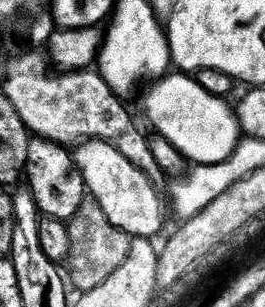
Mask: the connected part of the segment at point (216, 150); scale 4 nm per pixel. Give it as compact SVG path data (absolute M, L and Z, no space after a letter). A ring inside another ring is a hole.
M172 72L159 79L149 89L153 90L148 94L148 118L156 129L155 133L172 144L189 163L196 166L222 164L235 152L242 141L240 119L234 113L233 107L231 110L222 99L215 98L208 90L203 90L192 78L195 77L184 72Z

